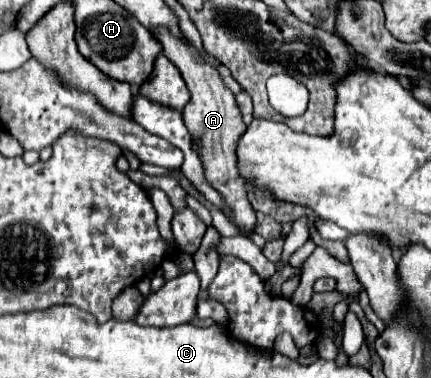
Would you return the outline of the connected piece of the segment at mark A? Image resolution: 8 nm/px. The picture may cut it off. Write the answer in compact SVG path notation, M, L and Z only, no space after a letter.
M159 32L159 42L163 44L165 56L179 68L179 72L191 92L191 100L183 108L183 120L185 120L187 130L191 132L191 146L201 160L205 180L211 184L211 188L215 188L223 196L225 204L231 208L231 212L233 212L231 222L239 228L241 236L251 236L255 232L257 216L247 198L247 184L243 184L245 180L239 176L237 154L235 154L237 142L241 140L247 126L241 120L239 108L235 104L235 96L223 84L217 70L213 66L209 66L203 60L203 56L189 42L187 42L187 48L183 48L183 44L179 44L179 40L175 40L175 36L171 36L167 32Z

